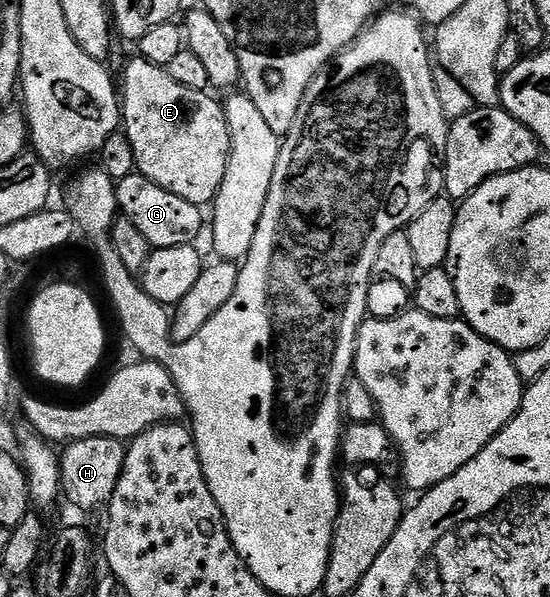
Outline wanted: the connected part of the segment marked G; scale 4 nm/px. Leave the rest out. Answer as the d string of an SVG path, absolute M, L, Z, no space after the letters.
M136 171L116 182L116 186L120 216L131 219L131 223L153 249L183 247L198 240L196 237L201 233L201 224L207 221L206 214L205 217L201 214L204 213L202 206L187 203L187 199L167 191L167 187L159 187L159 183L151 183L151 179Z

